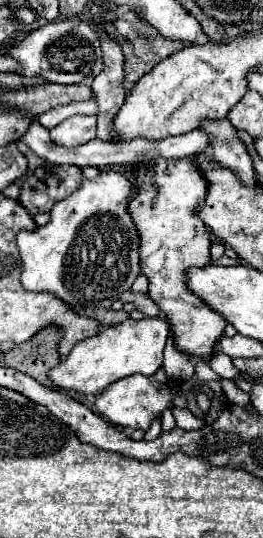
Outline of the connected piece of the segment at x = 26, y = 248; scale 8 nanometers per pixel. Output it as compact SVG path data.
M102 170L102 174L94 180L84 180L84 186L80 186L72 196L68 196L66 200L58 202L52 212L50 212L50 222L42 228L36 228L36 230L30 230L30 232L20 232L16 242L18 242L18 250L20 250L20 258L22 258L22 274L20 274L20 282L24 286L24 290L30 290L30 292L50 292L50 294L56 294L60 300L64 300L70 308L110 308L112 302L120 300L120 294L130 290L132 282L136 280L136 276L140 274L140 262L138 262L138 232L134 228L134 222L130 220L130 214L126 210L128 206L128 198L132 196L132 184L130 180L120 174L120 172L114 172L114 170Z

